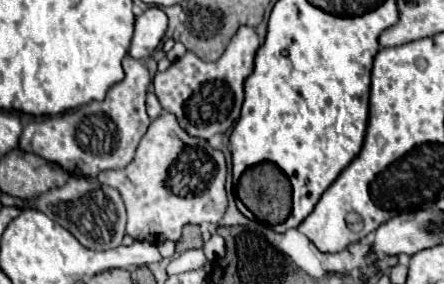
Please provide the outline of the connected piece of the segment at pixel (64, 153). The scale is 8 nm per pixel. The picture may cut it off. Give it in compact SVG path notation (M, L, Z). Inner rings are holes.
M131 56L123 58L123 70L125 70L125 78L109 88L103 102L91 102L91 104L81 106L77 110L65 112L61 116L27 124L23 128L21 138L19 138L19 150L37 154L53 164L59 164L61 168L65 168L73 176L97 176L99 172L109 170L109 168L113 168L113 170L125 168L133 160L135 148L137 148L139 140L143 138L143 134L147 132L149 122L151 122L147 112L145 112L145 94L147 94L147 88L151 84L151 76L149 76L149 70L145 68L145 64L131 58Z

